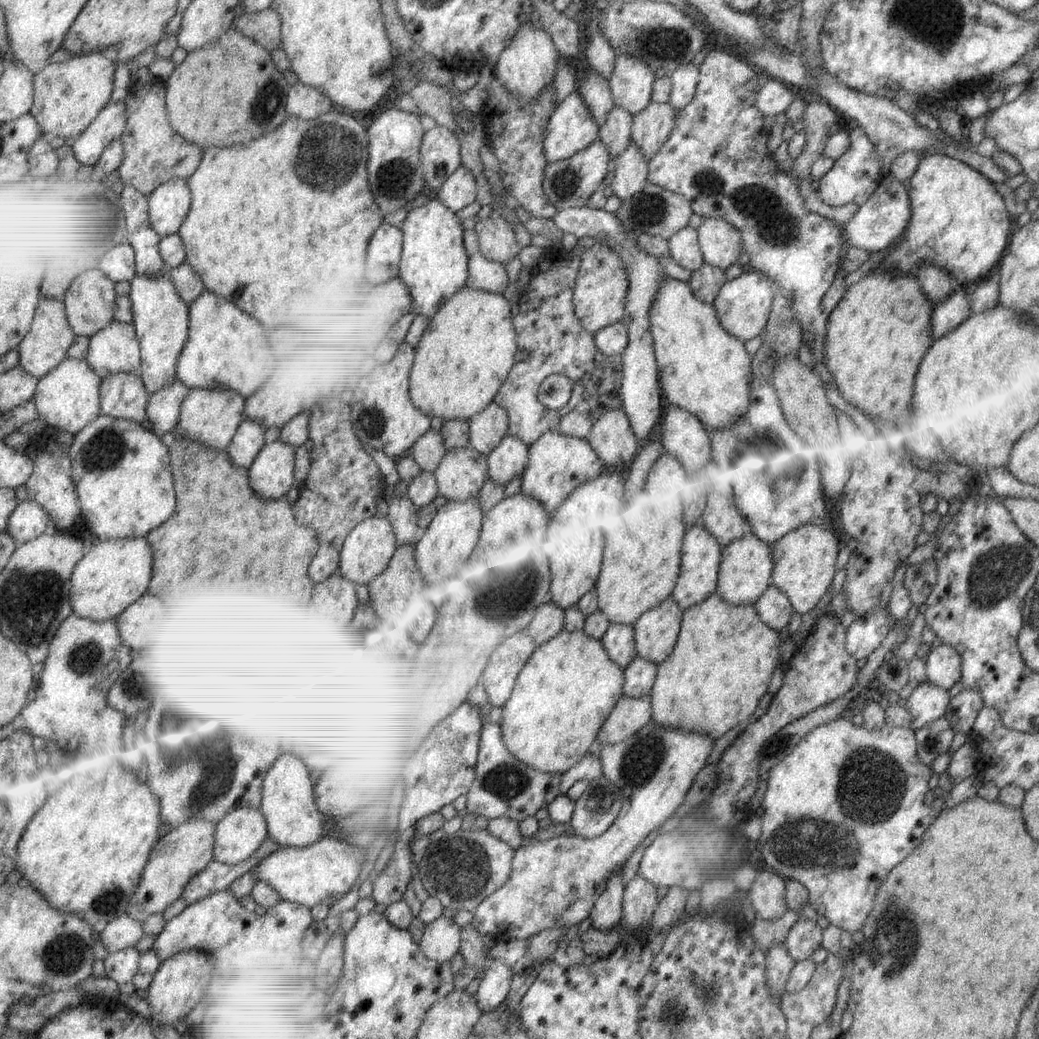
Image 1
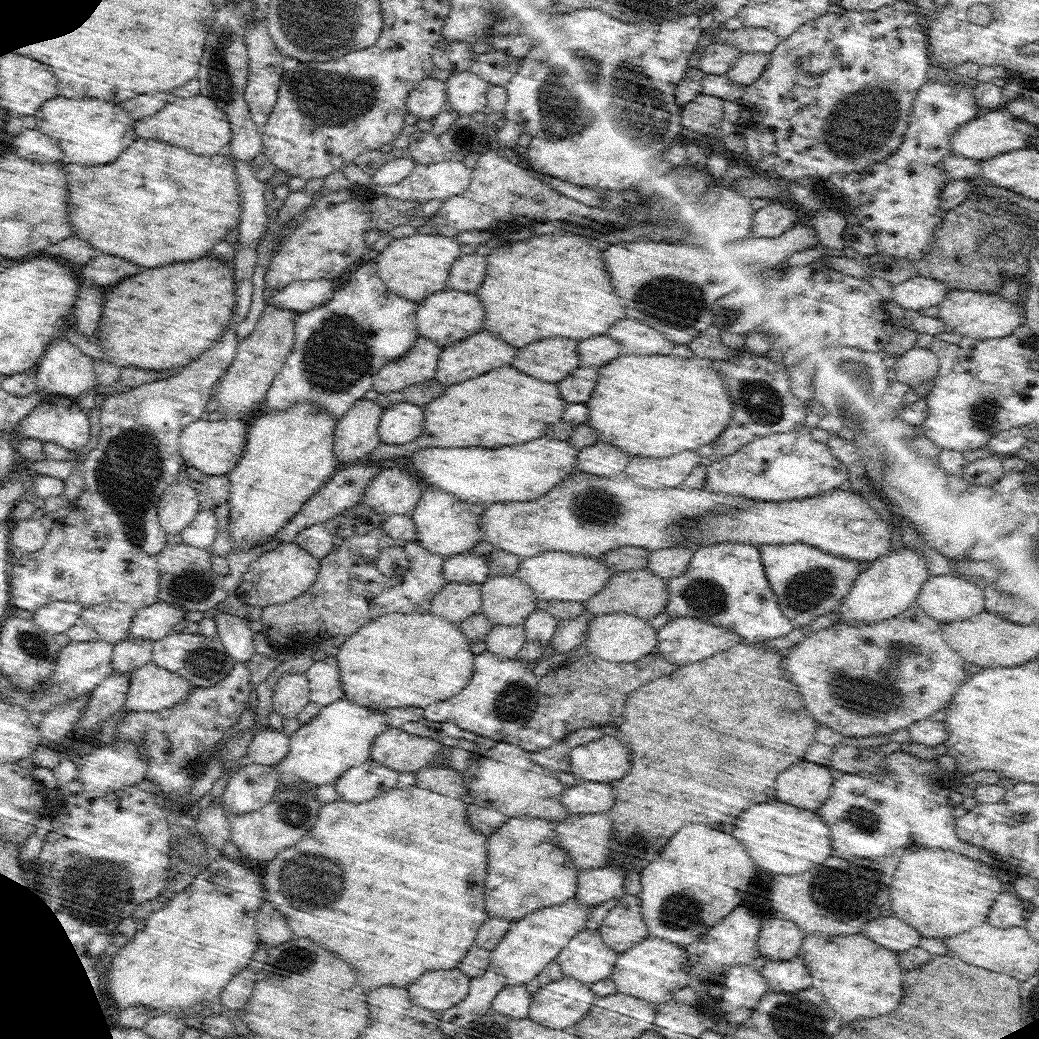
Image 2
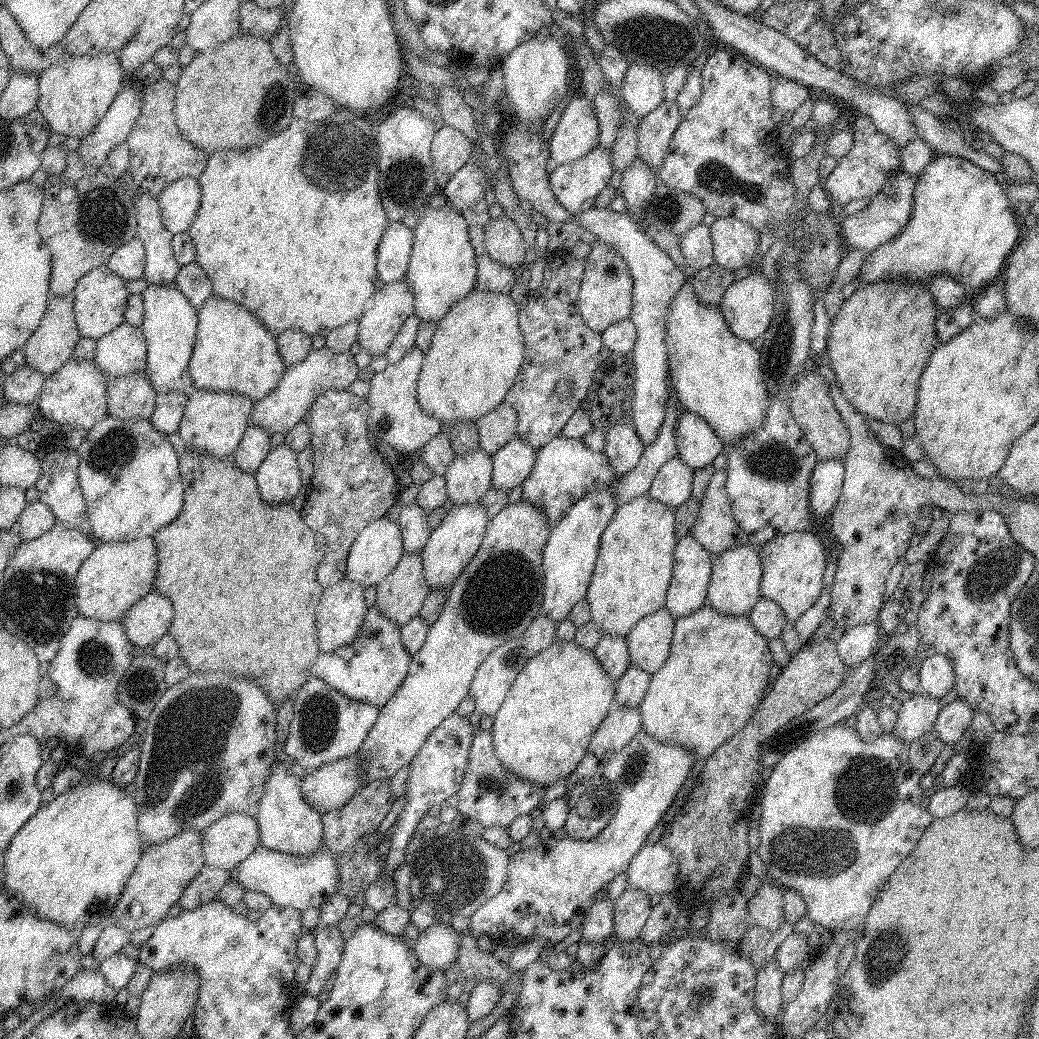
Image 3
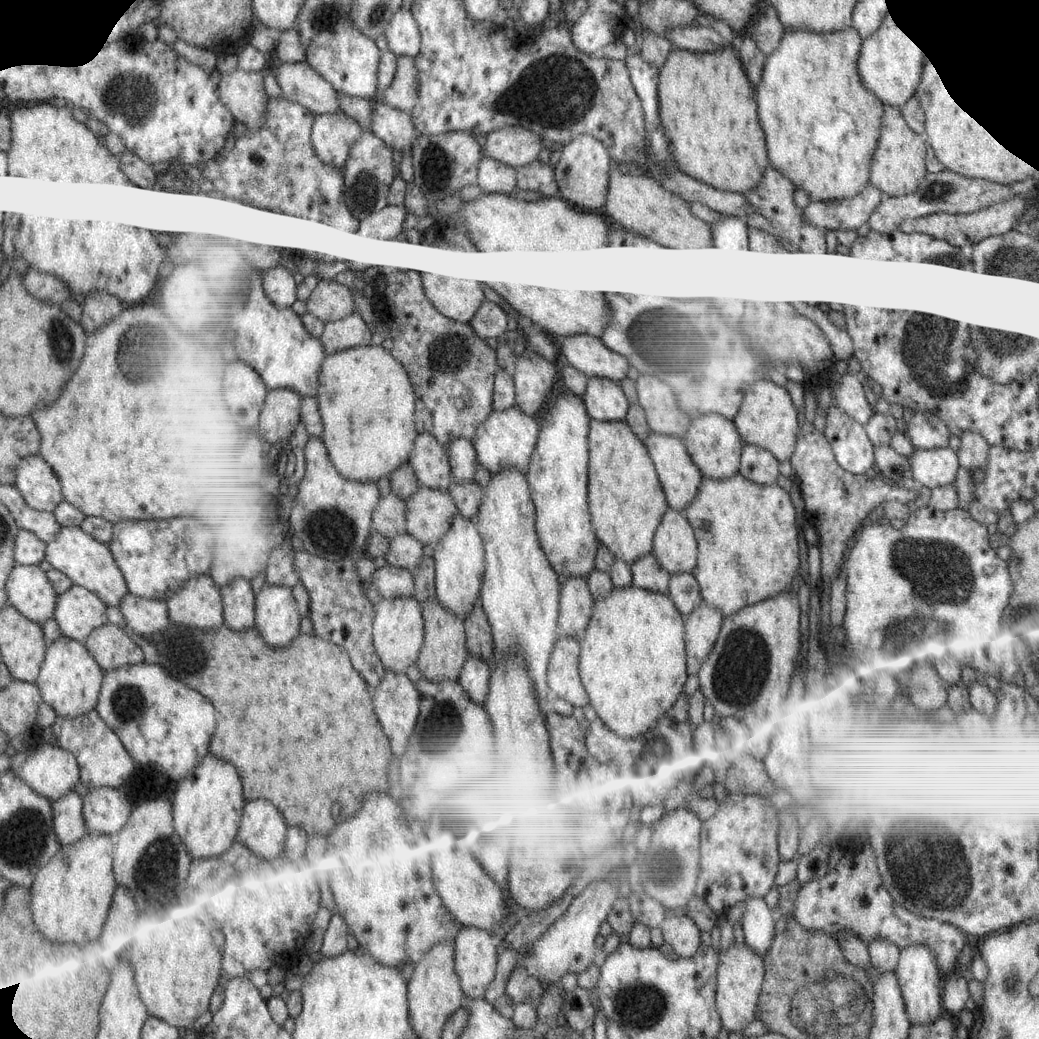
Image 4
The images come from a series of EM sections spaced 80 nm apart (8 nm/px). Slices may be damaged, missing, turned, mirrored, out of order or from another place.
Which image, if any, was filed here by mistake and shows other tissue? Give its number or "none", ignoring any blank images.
none

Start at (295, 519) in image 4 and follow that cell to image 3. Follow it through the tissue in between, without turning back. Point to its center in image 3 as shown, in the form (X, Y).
(394, 416)

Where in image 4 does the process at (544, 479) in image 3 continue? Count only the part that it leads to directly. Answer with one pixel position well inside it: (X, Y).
(506, 440)

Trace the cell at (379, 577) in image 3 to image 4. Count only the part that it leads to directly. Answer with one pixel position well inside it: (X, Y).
(398, 626)

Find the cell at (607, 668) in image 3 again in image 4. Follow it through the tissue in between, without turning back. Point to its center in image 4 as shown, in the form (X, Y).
(646, 573)

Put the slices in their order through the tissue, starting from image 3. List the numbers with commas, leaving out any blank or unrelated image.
3, 1, 2, 4

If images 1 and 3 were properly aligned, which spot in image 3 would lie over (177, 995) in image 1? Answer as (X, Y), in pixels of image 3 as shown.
(169, 998)

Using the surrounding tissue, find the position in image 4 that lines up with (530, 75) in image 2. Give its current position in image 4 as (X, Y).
(960, 527)

